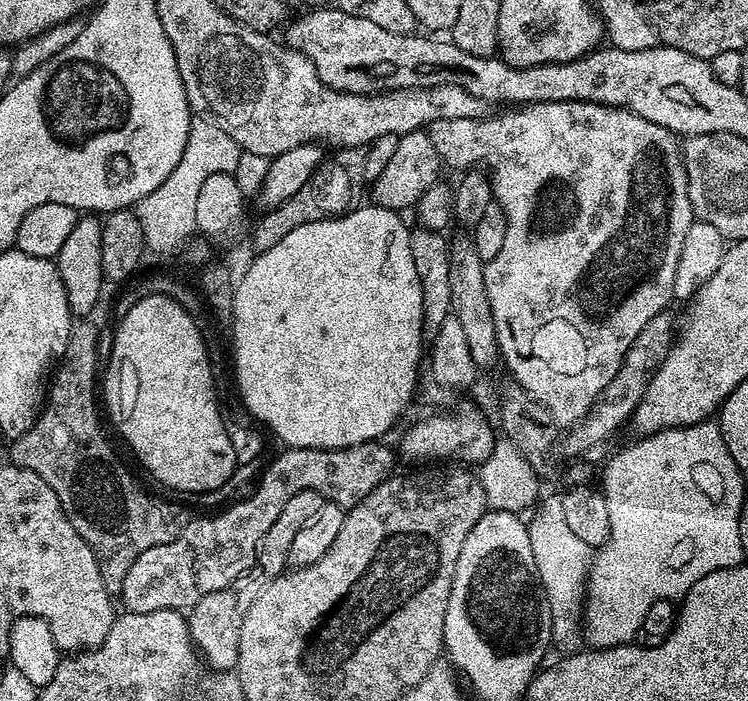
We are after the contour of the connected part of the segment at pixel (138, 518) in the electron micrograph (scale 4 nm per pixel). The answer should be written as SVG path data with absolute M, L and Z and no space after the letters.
M84 324L81 328L80 325L73 327L64 355L51 377L50 387L46 392L46 403L37 415L32 429L11 441L10 459L19 468L38 474L38 478L42 478L42 482L46 482L46 486L54 490L74 530L78 530L81 538L92 548L102 574L102 586L106 586L109 596L116 598L122 590L122 582L126 582L130 566L134 566L134 558L138 558L138 554L146 554L146 550L154 546L162 546L166 542L177 540L190 522L190 516L187 516L188 512L181 505L169 503L164 498L155 500L154 497L147 496L136 485L136 480L128 473L127 466L116 457L111 442L104 437L104 432L100 429L100 412L96 409L96 400L98 404L96 363L99 360L101 363L102 356L96 353L95 326Z

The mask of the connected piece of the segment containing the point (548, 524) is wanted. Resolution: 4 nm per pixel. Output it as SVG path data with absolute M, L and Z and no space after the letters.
M559 499L548 500L537 507L532 520L527 521L530 550L534 550L534 566L540 575L540 585L548 596L548 604L552 607L552 635L557 645L572 650L582 640L581 608L586 596L586 581L590 571L590 550L570 530L566 522L566 514L562 514Z

